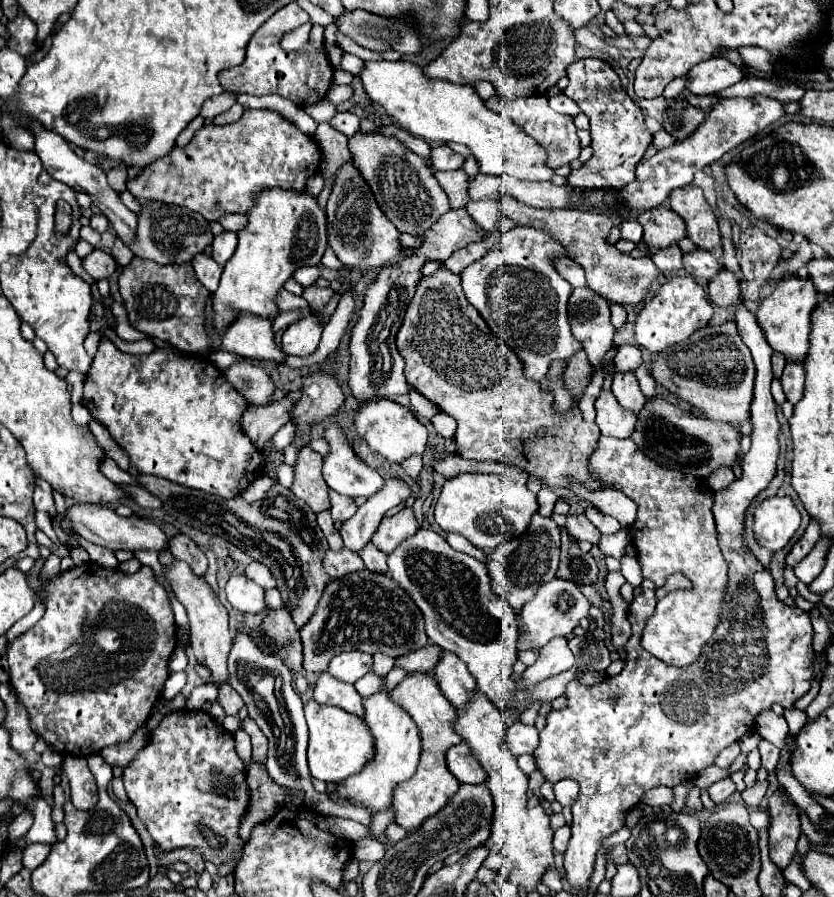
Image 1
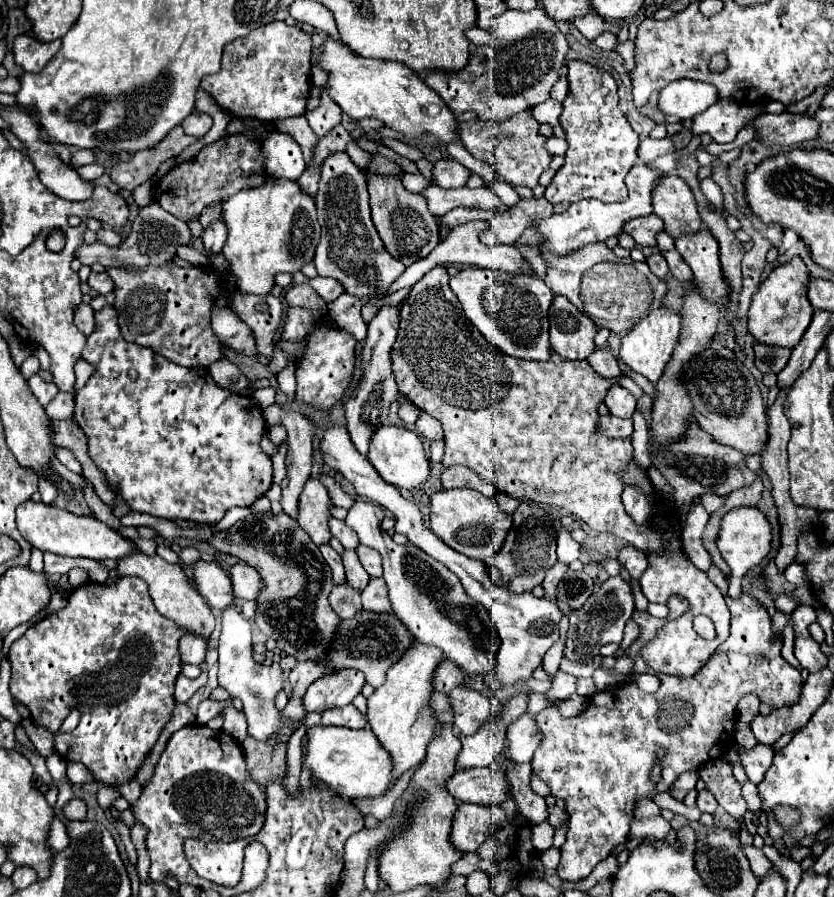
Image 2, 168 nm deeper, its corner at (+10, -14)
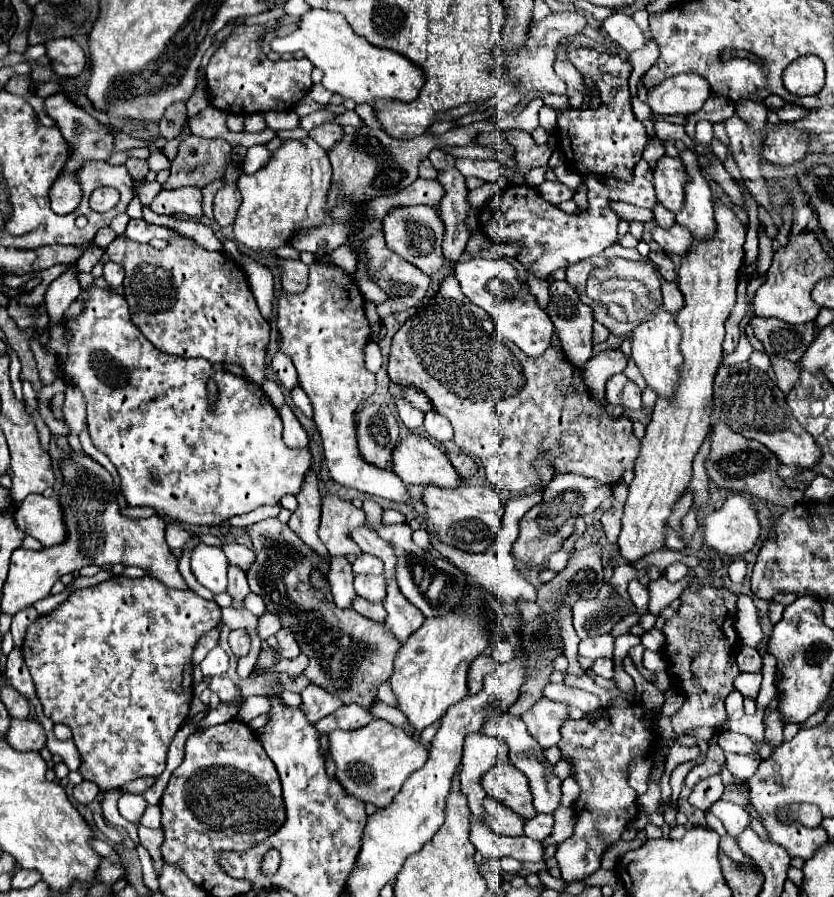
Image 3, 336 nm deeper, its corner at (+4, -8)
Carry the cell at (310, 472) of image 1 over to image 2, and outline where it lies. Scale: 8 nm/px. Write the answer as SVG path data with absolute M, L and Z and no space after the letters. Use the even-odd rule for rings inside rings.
M307 480L305 490L299 498L299 526L311 536L317 546L329 544L329 520L331 520L331 496L319 480Z

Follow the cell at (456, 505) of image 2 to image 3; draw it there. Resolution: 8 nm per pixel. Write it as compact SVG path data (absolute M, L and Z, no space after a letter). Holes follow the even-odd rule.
M461 484L457 488L427 486L423 490L423 502L427 506L429 524L441 534L445 544L465 552L485 552L497 538L503 518L503 502L489 486Z

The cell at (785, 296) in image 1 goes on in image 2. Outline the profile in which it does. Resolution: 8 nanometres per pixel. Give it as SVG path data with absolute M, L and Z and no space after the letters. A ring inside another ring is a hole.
M793 256L789 262L777 266L763 280L759 290L753 294L747 314L747 326L755 340L769 346L787 346L787 348L795 348L795 344L799 344L813 316L813 308L807 300L807 284L809 284L809 270L803 264L801 256Z

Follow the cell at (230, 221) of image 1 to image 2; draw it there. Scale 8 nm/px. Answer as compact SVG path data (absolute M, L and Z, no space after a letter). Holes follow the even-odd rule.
M215 202L211 206L205 206L199 214L199 222L203 224L203 228L207 228L207 224L211 224L213 220L217 220L221 214L221 202Z

